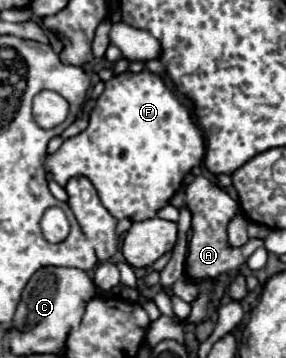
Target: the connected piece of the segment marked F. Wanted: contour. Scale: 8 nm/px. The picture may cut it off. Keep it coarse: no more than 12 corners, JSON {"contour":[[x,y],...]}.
{"contour":[[148,70],[106,82],[88,128],[46,158],[116,220],[180,190],[206,144]]}

